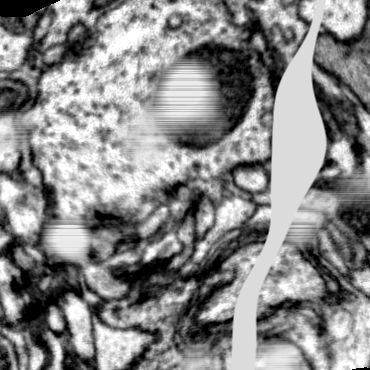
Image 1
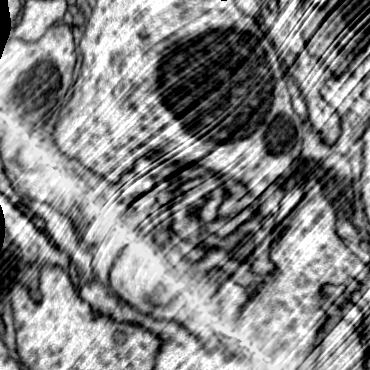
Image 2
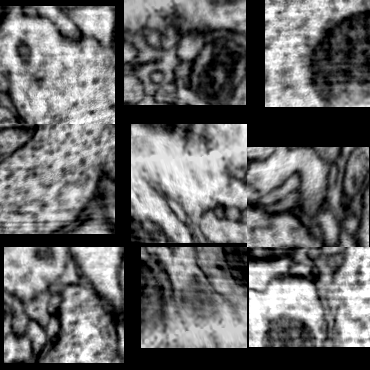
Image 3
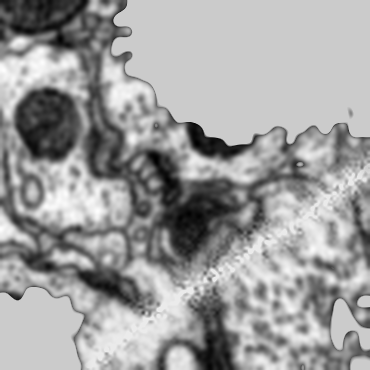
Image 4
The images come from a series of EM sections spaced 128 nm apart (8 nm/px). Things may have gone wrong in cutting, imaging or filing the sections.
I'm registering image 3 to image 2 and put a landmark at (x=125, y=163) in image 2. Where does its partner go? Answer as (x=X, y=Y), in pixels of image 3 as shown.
(x=147, y=35)

